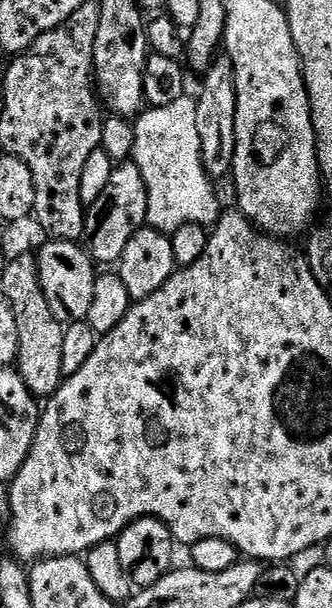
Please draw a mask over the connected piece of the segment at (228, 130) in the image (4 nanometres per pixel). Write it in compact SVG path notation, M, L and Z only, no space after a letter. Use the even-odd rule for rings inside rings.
M227 54L218 55L202 73L199 92L195 94L195 127L200 138L200 160L204 172L212 180L228 177L234 156L234 116L237 95L234 90L233 60Z

